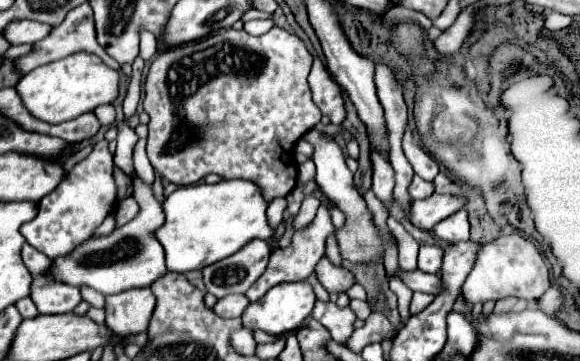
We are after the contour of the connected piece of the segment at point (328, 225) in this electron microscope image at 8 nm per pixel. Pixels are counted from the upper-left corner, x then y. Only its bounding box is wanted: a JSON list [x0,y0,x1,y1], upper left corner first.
[244,204,334,302]

